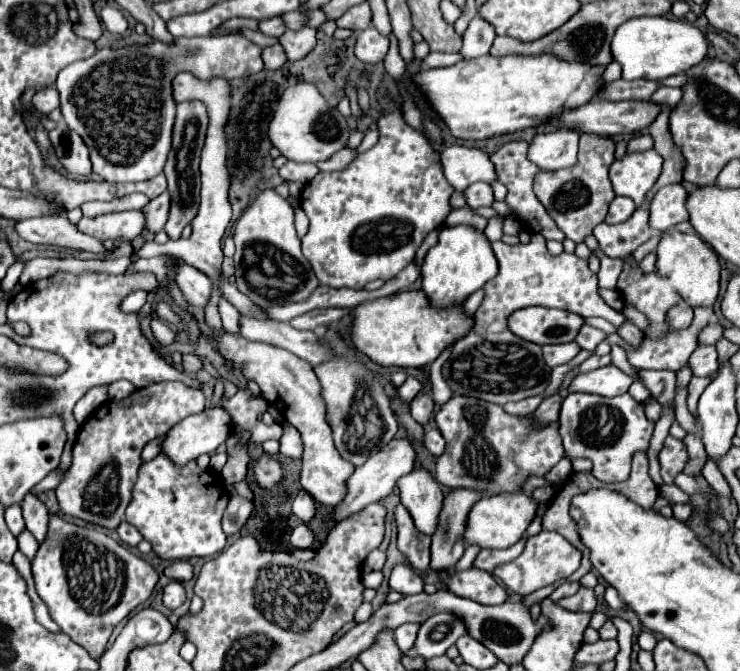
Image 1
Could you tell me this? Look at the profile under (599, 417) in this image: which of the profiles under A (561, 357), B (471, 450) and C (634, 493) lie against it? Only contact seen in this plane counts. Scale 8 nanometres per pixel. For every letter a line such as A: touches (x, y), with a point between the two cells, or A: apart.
A: apart
B: touches (561, 437)
C: touches (630, 468)

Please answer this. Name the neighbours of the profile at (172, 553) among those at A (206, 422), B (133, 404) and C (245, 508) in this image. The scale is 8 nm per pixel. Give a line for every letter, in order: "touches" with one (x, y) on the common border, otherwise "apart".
A: touches (175, 462)
B: touches (131, 491)
C: touches (222, 517)

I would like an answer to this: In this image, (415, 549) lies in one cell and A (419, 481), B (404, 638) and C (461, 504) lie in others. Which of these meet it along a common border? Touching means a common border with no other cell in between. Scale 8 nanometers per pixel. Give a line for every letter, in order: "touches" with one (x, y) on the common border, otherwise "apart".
A: touches (413, 520)
B: apart
C: touches (430, 552)

